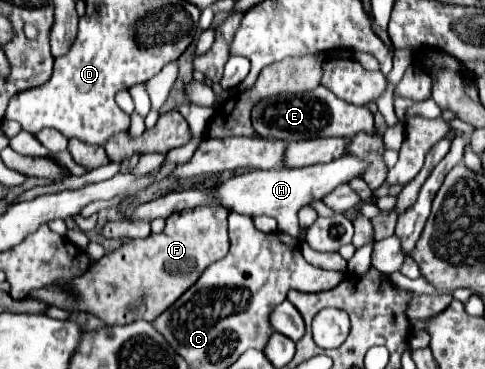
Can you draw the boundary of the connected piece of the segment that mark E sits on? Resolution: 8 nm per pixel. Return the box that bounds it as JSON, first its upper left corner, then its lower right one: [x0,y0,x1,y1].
[252,86,374,140]

